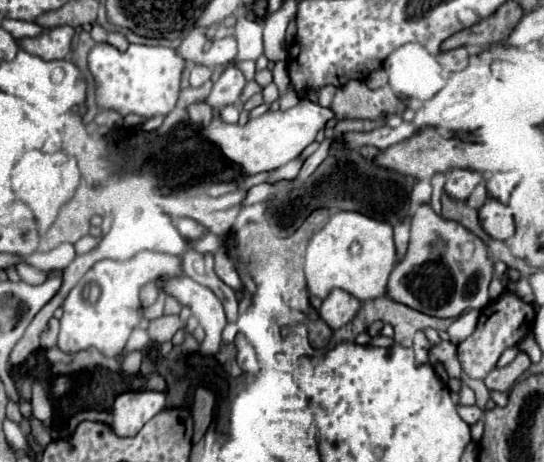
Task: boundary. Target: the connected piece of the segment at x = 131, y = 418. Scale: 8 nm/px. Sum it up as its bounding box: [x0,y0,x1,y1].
[114,391,166,437]

